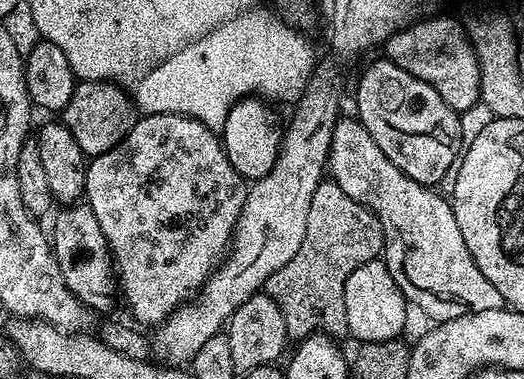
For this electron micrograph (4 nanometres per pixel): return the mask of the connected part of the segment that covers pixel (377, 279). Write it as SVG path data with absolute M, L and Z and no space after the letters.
M373 259L356 269L345 282L345 315L347 332L359 342L397 338L406 323L408 304L388 271L385 260Z

